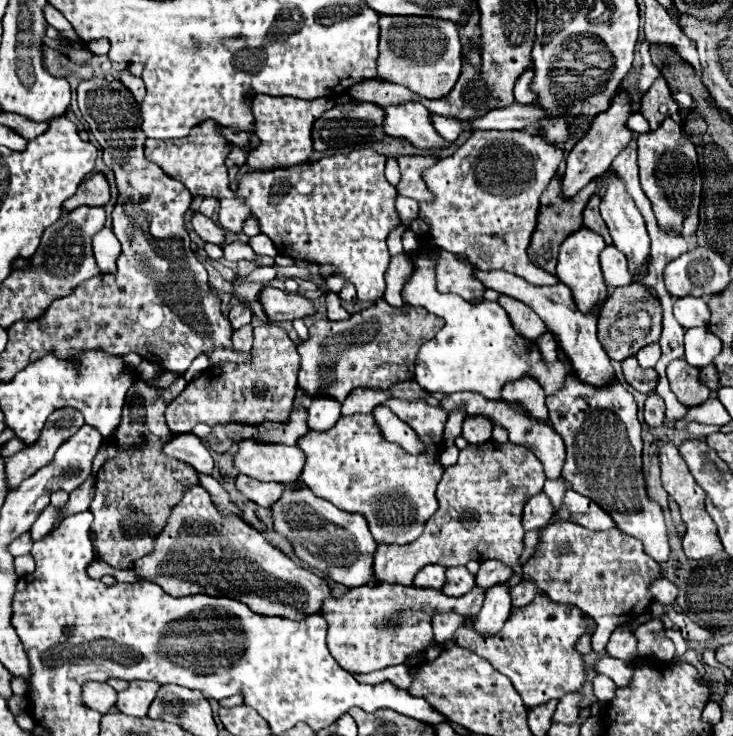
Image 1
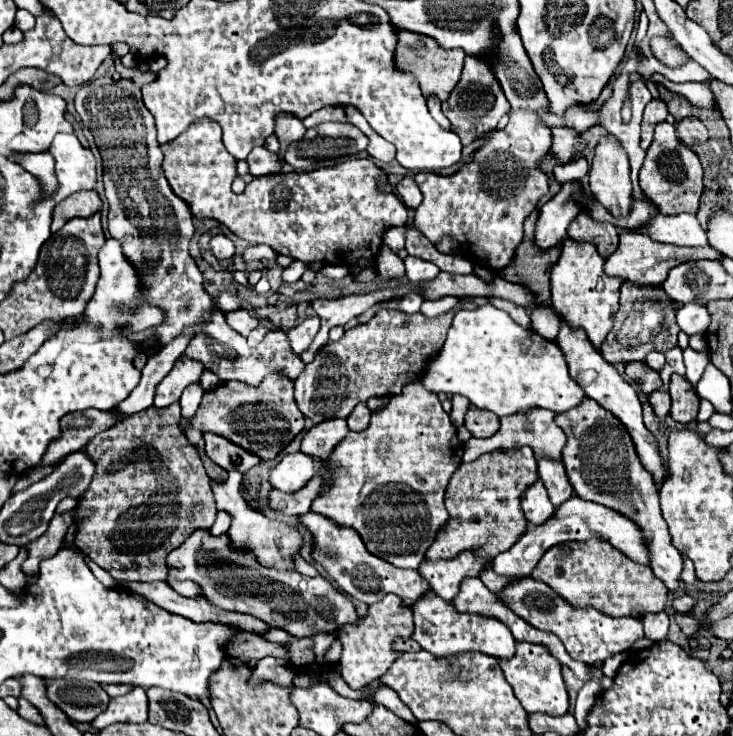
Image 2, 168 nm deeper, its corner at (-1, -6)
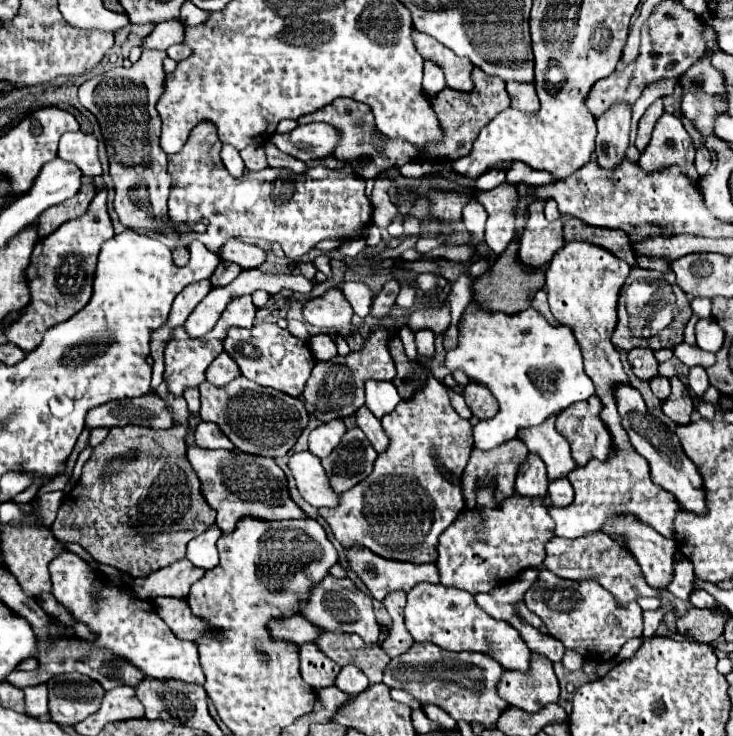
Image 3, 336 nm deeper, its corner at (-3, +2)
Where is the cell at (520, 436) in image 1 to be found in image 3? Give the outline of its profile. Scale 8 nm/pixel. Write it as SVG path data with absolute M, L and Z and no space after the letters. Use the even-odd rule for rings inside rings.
M567 477L549 481L549 499L551 499L551 505L559 505L559 507L565 507L573 501L573 489Z

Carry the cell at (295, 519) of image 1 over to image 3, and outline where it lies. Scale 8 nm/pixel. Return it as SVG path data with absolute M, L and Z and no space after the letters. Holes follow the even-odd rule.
M361 545L345 547L345 555L347 555L351 571L357 573L357 577L369 589L371 597L377 599L377 601L383 601L385 595L389 595L391 591L405 591L407 593L421 581L439 583L439 573L437 573L433 563L431 565L413 565L413 563L405 563L405 561L391 561L391 559L385 559L385 557L379 557L379 555L371 553L369 549L361 549Z

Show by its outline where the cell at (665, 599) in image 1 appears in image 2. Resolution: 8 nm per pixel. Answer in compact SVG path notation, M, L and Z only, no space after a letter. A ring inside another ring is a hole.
M681 595L681 597L677 597L675 601L673 601L673 607L675 607L675 611L677 613L691 613L693 611L693 607L695 607L695 597L691 597L691 595Z

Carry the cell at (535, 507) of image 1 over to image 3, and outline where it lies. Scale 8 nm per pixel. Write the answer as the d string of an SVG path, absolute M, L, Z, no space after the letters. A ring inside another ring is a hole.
M529 453L527 461L519 467L515 491L521 497L547 497L547 469L537 455Z

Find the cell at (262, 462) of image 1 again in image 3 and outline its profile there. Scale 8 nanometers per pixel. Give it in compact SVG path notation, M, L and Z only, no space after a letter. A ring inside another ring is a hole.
M311 451L293 453L287 463L295 485L301 493L301 497L311 503L313 507L335 507L337 505L337 493L331 491L327 485L327 475L323 473L321 459L315 457Z

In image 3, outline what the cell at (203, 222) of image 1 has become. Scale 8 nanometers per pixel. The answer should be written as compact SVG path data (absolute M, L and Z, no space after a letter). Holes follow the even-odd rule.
M229 239L225 245L221 245L219 259L233 261L241 269L253 269L253 267L259 267L263 263L265 253L257 245L249 245L241 239Z

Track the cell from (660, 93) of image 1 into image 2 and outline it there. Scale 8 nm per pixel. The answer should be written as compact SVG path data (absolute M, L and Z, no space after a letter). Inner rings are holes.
M653 99L651 103L647 103L645 113L643 113L643 125L641 125L641 149L647 149L651 145L653 139L653 129L657 123L665 121L667 117L667 105L661 99Z

